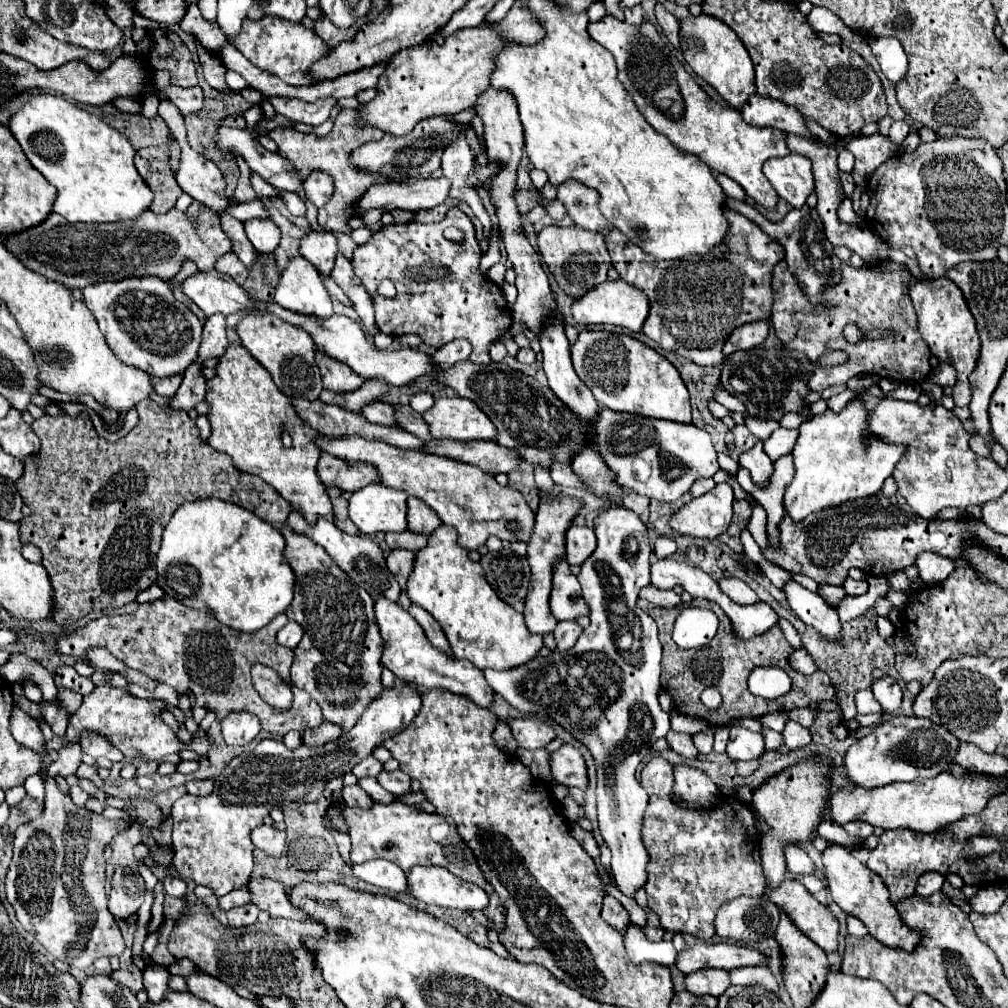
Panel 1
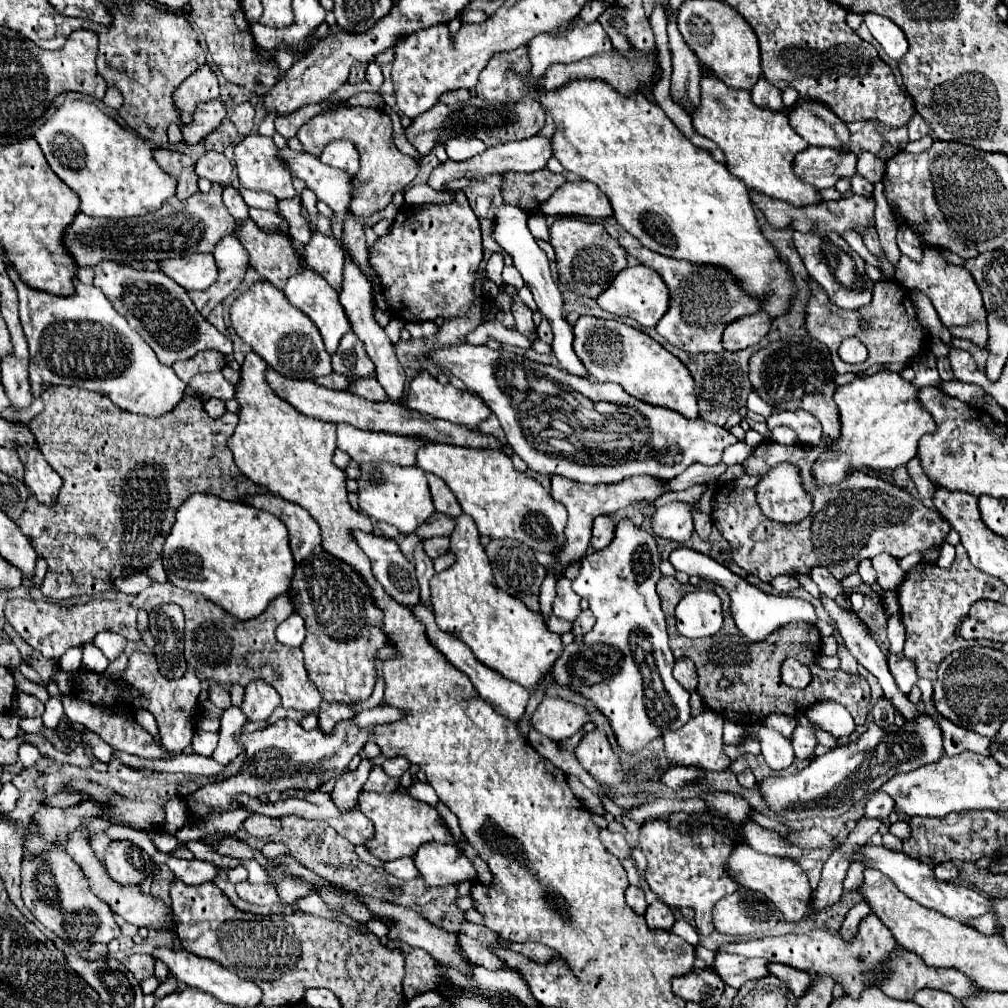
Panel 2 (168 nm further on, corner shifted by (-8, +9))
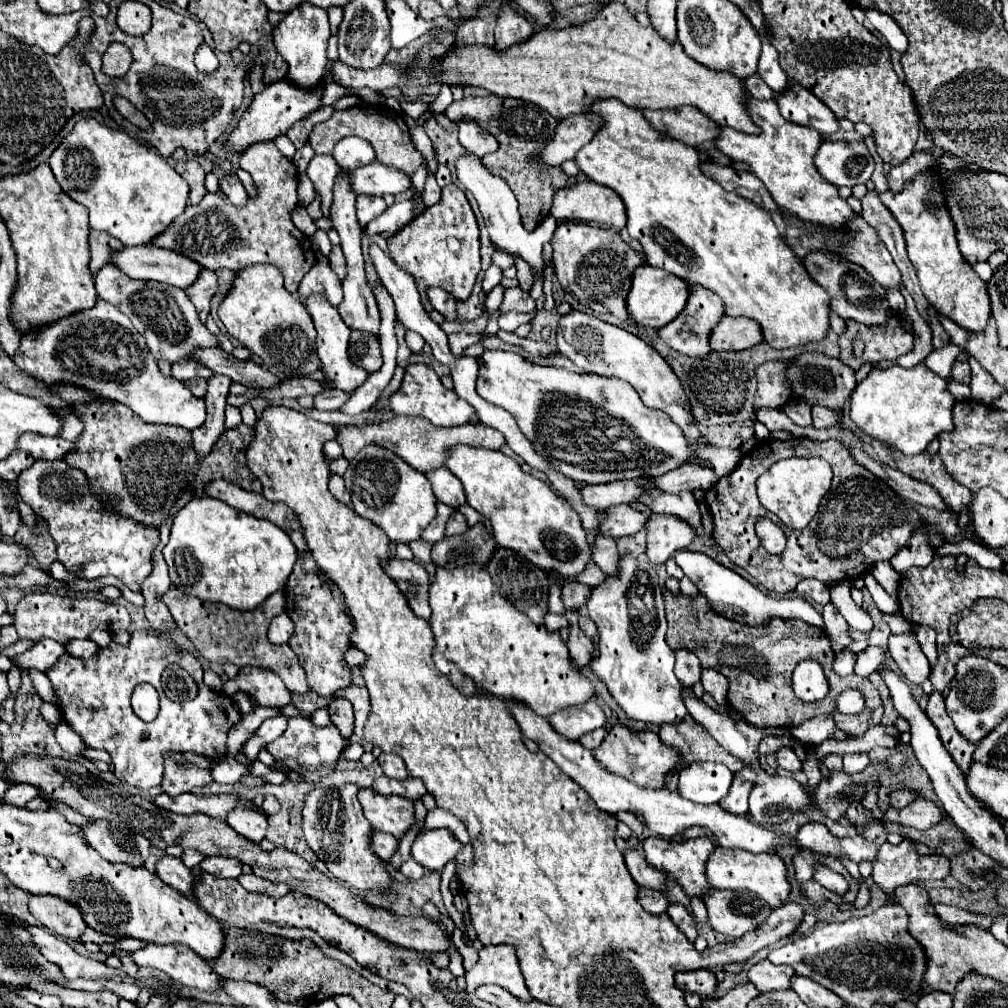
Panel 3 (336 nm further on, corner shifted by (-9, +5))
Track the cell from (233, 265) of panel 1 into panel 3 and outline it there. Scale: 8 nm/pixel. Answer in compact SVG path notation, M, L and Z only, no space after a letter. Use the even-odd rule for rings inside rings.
M203 269L197 277L197 281L187 287L187 295L189 299L193 301L193 305L197 307L197 313L199 313L199 319L205 323L207 315L209 315L209 303L211 303L211 297L215 293L215 287L217 287L217 277L213 271L207 271Z

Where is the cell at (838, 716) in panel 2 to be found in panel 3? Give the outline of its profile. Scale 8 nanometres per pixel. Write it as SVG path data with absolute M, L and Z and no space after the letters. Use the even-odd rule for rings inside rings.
M831 715L813 717L813 719L805 721L803 725L791 729L791 733L793 733L799 741L805 741L805 743L809 743L809 745L819 745L819 743L823 743L833 731L835 731L835 723L833 723L833 717L831 717Z

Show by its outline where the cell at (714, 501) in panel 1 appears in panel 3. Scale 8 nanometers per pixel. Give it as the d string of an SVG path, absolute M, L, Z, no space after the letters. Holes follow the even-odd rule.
M651 515L647 523L647 557L653 565L663 565L671 555L689 547L695 529L677 517Z

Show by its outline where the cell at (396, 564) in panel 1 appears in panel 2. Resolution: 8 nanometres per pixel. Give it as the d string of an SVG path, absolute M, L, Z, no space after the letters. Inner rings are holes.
M432 537L432 539L426 539L422 541L422 547L424 547L424 553L430 557L430 559L436 559L440 555L446 553L446 537Z

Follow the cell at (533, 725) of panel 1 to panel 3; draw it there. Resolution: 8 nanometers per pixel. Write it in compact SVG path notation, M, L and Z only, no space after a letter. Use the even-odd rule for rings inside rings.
M593 699L571 709L563 709L563 713L555 713L555 717L549 717L549 721L555 731L563 733L565 737L581 739L585 733L605 725L605 713Z

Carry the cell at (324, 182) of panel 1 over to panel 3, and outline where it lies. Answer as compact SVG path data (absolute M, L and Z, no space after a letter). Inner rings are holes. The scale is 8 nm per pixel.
M345 137L335 145L333 157L341 169L353 171L361 165L375 161L375 151L369 141L363 141L359 137Z

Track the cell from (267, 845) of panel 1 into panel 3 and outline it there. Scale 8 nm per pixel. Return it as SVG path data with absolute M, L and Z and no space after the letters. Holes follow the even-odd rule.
M235 807L227 813L225 819L239 835L243 835L245 839L259 843L265 837L267 831L267 817L263 813L257 813L253 809L247 807Z

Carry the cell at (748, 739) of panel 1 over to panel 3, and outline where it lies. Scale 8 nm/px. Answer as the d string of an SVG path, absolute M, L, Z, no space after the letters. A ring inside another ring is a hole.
M781 749L777 753L777 761L779 761L779 767L781 769L791 771L791 773L795 773L795 771L801 769L801 761L799 761L799 757L791 749Z

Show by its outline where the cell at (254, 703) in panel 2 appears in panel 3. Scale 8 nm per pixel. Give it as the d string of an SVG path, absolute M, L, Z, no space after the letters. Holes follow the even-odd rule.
M239 667L239 675L235 679L227 679L225 693L235 695L237 691L245 691L257 699L259 705L269 707L285 707L291 703L291 693L283 685L281 677L271 673L269 669L259 667Z

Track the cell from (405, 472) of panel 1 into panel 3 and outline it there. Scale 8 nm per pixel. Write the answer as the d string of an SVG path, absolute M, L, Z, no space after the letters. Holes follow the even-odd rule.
M459 445L451 451L445 467L451 469L451 473L455 473L463 483L467 503L491 523L499 547L513 549L539 569L557 571L567 579L575 579L587 567L591 547L579 515L567 507L567 501L563 501L563 497L559 497L545 481L531 473L523 473L521 465L513 457L503 451Z

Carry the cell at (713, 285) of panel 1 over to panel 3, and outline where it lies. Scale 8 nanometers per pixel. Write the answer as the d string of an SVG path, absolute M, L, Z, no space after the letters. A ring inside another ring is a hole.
M689 283L689 291L691 291L691 295L689 295L687 307L681 311L681 315L677 319L673 319L669 325L659 329L659 337L669 347L673 347L677 353L683 353L683 355L689 355L689 357L703 357L711 351L709 335L711 335L713 325L717 325L719 317L723 315L723 301L719 301L719 297L713 295L711 291L699 289L691 283Z

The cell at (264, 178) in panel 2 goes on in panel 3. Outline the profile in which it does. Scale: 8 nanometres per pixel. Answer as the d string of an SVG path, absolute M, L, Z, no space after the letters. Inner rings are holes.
M273 141L251 145L245 153L241 153L239 163L245 171L249 171L257 187L257 195L247 199L245 207L231 205L221 191L207 193L199 205L187 205L183 215L175 219L175 225L171 225L167 233L159 235L153 245L183 253L205 269L227 267L239 271L255 263L271 263L283 273L287 291L297 295L299 281L315 265L315 251L311 249L309 237L299 231L291 219L291 213L299 203L297 169L293 161L289 163L285 155L279 155Z

